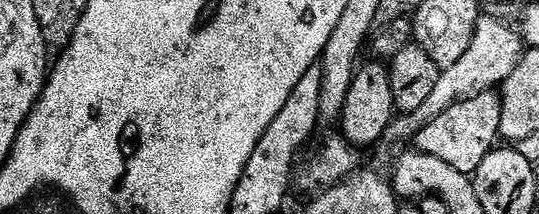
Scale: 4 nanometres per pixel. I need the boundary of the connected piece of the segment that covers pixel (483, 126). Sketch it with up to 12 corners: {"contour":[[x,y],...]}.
{"contour":[[501,94],[452,105],[416,136],[473,176],[499,142]]}

